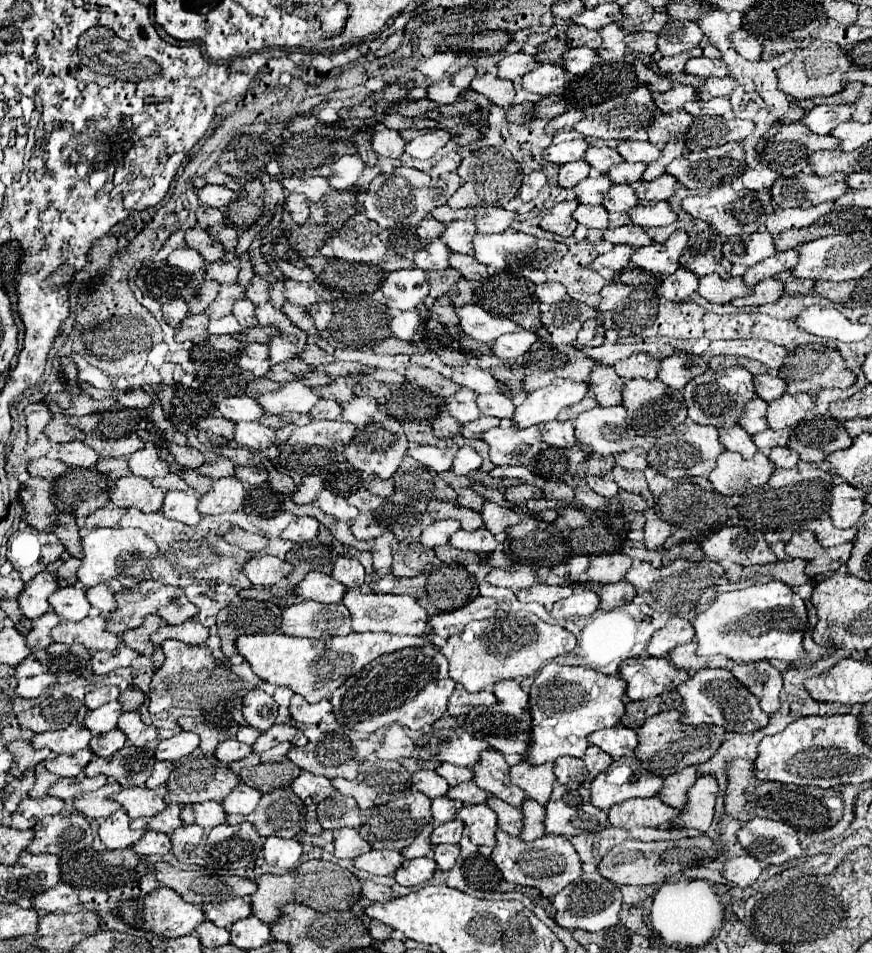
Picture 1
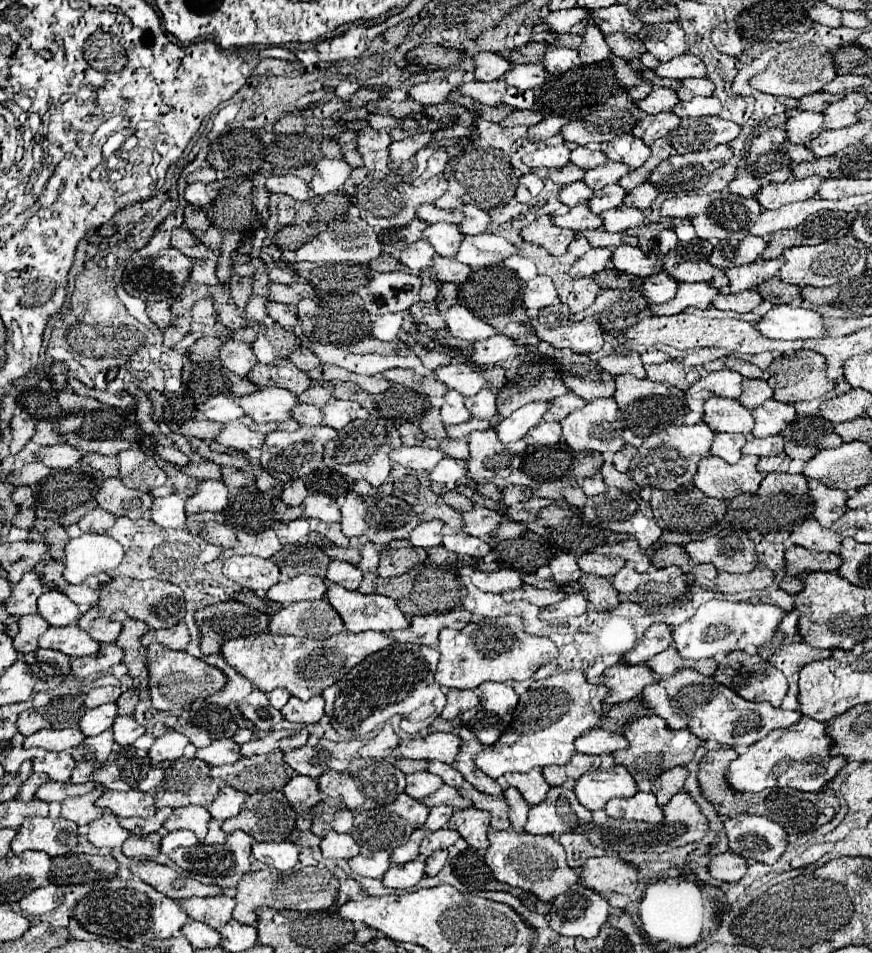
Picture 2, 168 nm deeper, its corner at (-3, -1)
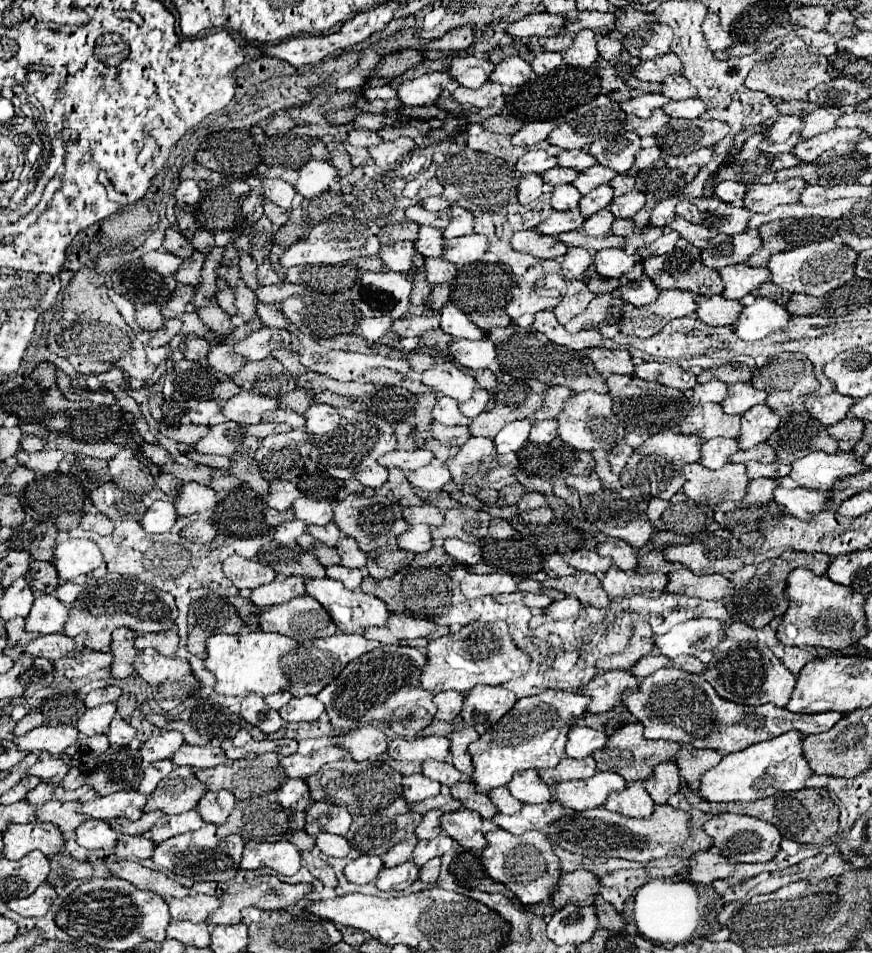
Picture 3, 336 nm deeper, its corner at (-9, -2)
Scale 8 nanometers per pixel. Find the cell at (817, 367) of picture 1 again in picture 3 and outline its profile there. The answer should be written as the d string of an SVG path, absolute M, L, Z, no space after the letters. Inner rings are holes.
M784 352L768 360L762 368L754 368L750 386L768 394L766 402L772 410L790 406L798 396L812 394L820 388L814 366L804 354Z

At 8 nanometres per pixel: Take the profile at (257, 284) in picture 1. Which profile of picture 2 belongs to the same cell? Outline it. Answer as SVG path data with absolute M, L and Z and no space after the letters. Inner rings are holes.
M234 275L230 279L230 295L234 299L234 303L244 309L248 305L248 299L252 295L252 277L240 277L240 275Z

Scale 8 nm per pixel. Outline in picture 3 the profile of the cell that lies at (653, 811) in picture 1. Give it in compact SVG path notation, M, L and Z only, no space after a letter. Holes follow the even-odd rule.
M632 782L622 792L612 792L604 808L608 808L610 812L624 814L624 816L646 818L648 814L652 814L654 802L644 790L644 782Z

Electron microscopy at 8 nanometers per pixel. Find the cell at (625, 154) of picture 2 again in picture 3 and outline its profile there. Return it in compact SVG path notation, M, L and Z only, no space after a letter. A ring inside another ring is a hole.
M620 132L614 136L602 136L588 146L588 152L598 164L616 172L628 172L634 164L634 156L640 150L640 136L636 132Z

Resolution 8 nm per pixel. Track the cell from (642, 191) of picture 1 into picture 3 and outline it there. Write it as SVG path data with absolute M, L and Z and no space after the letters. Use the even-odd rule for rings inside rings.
M632 190L624 196L616 196L608 210L616 216L616 218L632 218L640 208L644 208L646 204L646 196L642 196L638 190Z

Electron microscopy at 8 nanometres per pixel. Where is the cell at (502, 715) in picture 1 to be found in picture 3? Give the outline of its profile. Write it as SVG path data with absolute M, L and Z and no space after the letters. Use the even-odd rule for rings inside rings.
M480 684L464 696L464 710L460 712L460 716L468 726L476 728L478 734L484 734L488 726L496 724L496 720L514 706L514 702L514 692L504 690L502 686Z

